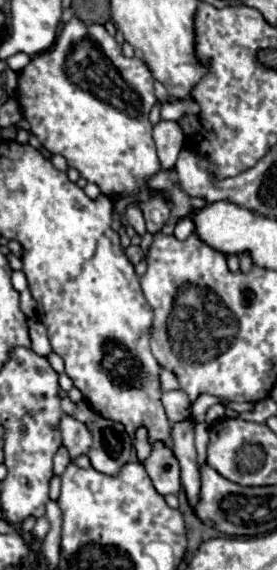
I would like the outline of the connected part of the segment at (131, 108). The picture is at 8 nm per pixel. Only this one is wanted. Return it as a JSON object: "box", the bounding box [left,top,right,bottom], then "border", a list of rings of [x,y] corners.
{"box":[17,17,169,233],"border":[[[71,17],[71,21],[65,23],[65,25],[61,27],[61,33],[59,33],[57,41],[53,43],[53,47],[47,49],[47,51],[43,51],[43,53],[39,53],[39,55],[35,55],[35,57],[31,57],[31,63],[29,63],[25,69],[19,71],[17,101],[19,101],[19,105],[21,105],[23,117],[27,119],[29,127],[31,127],[31,133],[43,143],[43,147],[45,147],[49,153],[61,153],[61,155],[67,159],[69,167],[75,167],[75,169],[81,173],[81,177],[85,177],[87,181],[99,185],[101,193],[107,193],[107,195],[109,195],[109,193],[119,193],[119,195],[123,195],[123,199],[119,199],[119,201],[115,203],[115,213],[121,213],[121,211],[125,209],[127,203],[133,203],[133,201],[135,201],[135,203],[139,203],[141,209],[143,209],[143,215],[145,215],[147,231],[149,231],[149,233],[157,233],[159,227],[165,225],[165,221],[167,221],[167,219],[165,219],[165,205],[169,205],[169,203],[163,201],[165,195],[163,195],[163,193],[157,193],[157,191],[151,191],[149,187],[145,187],[145,179],[147,179],[147,177],[153,177],[155,173],[161,171],[161,165],[159,165],[159,159],[157,159],[157,151],[155,151],[155,143],[153,143],[153,139],[151,139],[151,123],[147,121],[147,115],[149,115],[151,107],[157,103],[157,97],[155,97],[155,93],[153,93],[153,75],[149,73],[147,65],[145,65],[141,59],[135,59],[135,57],[133,57],[133,59],[127,59],[127,57],[121,53],[121,47],[117,45],[117,41],[107,33],[107,29],[105,29],[103,25],[85,25],[81,19]]]}

